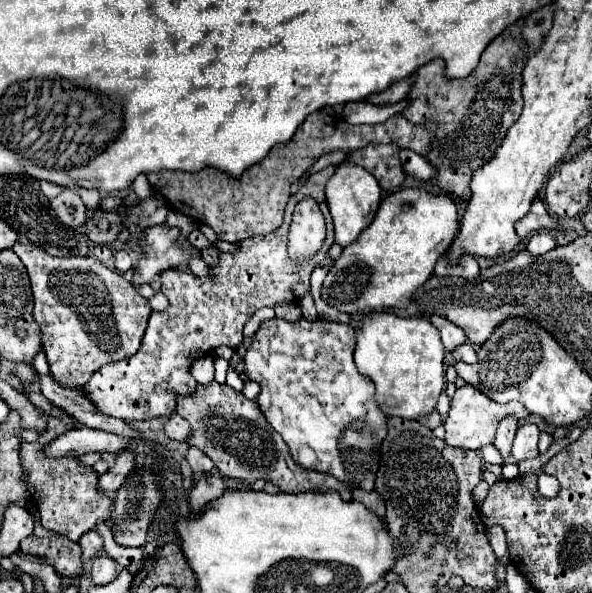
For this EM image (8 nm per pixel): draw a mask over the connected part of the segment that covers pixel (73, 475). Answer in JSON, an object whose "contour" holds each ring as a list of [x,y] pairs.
{"contour":[[[48,414],[48,424],[40,432],[36,442],[24,442],[20,448],[20,464],[22,464],[22,482],[26,484],[26,490],[34,504],[38,506],[42,526],[46,530],[58,532],[62,536],[68,536],[70,540],[78,540],[84,532],[92,530],[98,522],[104,522],[110,518],[110,506],[112,498],[108,498],[104,492],[98,490],[98,474],[92,466],[80,464],[78,456],[60,456],[50,458],[44,452],[44,446],[48,446],[58,436],[66,434],[72,426],[64,420]]]}

